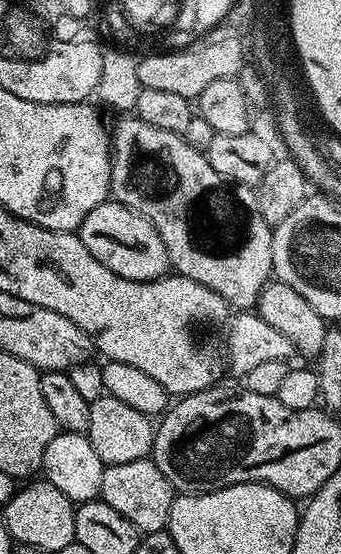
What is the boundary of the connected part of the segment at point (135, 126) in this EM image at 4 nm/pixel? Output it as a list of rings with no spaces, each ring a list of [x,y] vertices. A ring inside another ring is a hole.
[[[122,115],[115,125],[112,125],[112,152],[110,155],[110,197],[118,201],[121,205],[127,205],[132,211],[147,217],[156,227],[164,247],[168,251],[168,259],[175,274],[192,279],[220,295],[226,300],[227,306],[233,307],[238,311],[250,311],[258,304],[258,296],[266,282],[271,280],[274,272],[274,260],[272,259],[272,243],[274,242],[274,231],[270,224],[260,215],[258,210],[258,195],[251,186],[235,185],[212,171],[212,163],[206,157],[205,152],[200,149],[194,149],[186,142],[185,136],[172,131],[160,131],[160,127],[152,127],[148,123],[141,121],[136,115]]]

